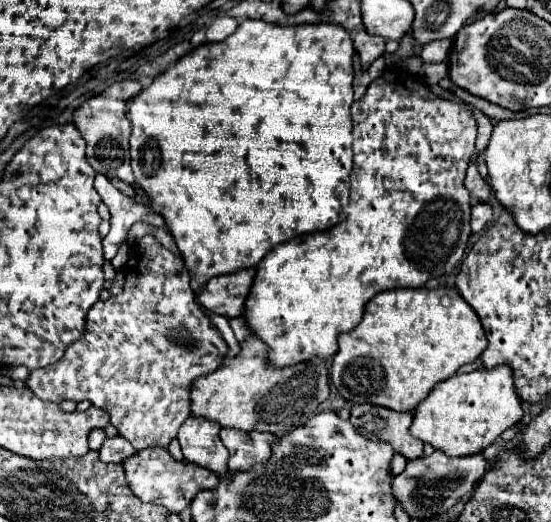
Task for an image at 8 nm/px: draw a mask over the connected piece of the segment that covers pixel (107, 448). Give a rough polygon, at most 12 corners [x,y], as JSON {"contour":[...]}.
{"contour":[[121,436],[107,438],[99,450],[103,462],[121,464],[137,450]]}

